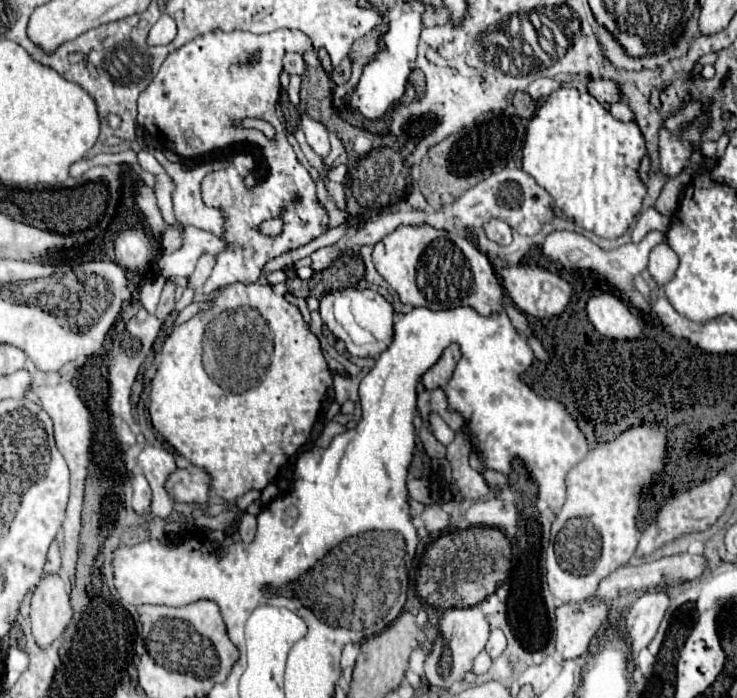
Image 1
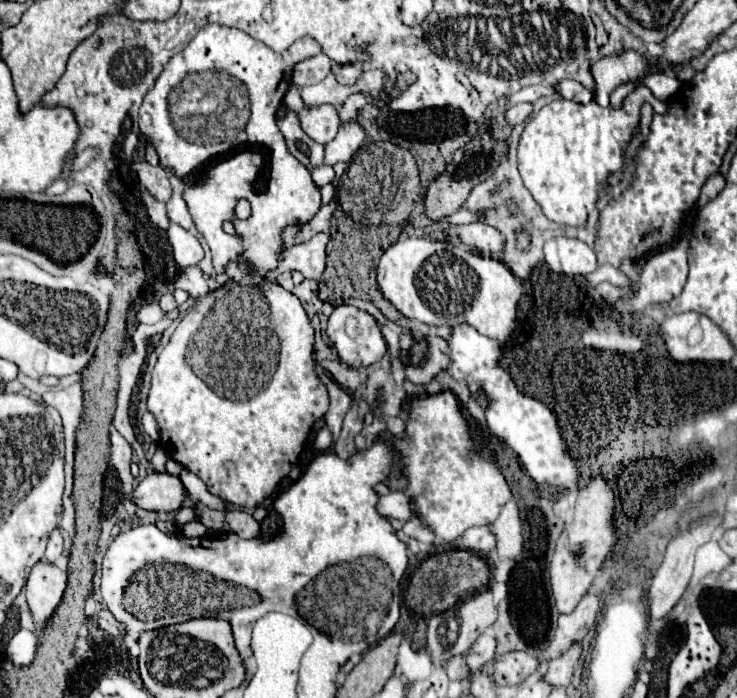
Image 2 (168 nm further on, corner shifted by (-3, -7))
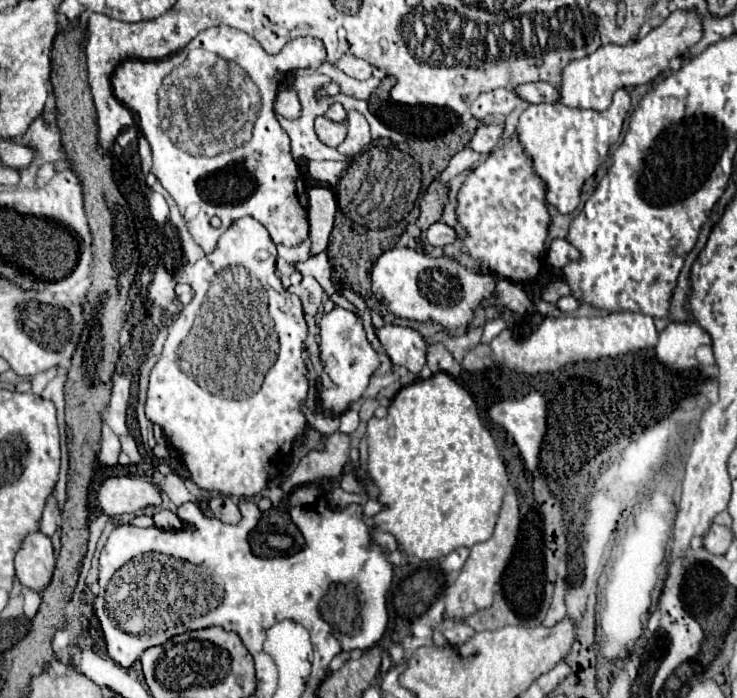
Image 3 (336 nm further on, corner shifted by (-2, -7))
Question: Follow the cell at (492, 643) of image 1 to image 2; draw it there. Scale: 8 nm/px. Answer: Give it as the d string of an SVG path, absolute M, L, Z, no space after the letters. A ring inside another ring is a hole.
M487 630L485 634L479 636L477 644L473 646L473 652L469 652L467 656L467 666L471 670L477 670L485 664L489 664L493 658L495 658L495 648L497 648L497 642L495 642L495 636L491 630Z

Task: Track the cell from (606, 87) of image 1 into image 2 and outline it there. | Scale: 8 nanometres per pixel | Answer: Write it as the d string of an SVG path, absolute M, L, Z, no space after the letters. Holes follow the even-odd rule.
M561 80L559 84L555 84L557 92L573 102L589 102L593 100L593 92L589 88L585 88L583 84L575 82L575 80Z

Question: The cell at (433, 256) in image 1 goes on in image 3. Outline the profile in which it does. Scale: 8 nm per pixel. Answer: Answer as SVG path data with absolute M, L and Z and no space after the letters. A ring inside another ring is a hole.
M392 248L384 252L372 268L372 292L388 312L416 322L434 320L452 336L466 334L476 306L492 294L490 284L494 282L494 276L470 272L446 256L432 258L410 248Z

